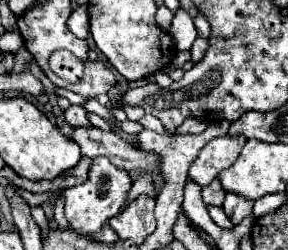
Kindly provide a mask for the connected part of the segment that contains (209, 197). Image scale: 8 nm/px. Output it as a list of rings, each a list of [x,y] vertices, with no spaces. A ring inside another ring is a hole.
[[[218,178],[212,180],[208,186],[202,188],[202,196],[204,196],[204,202],[206,202],[206,204],[222,206],[222,202],[224,202],[224,194],[226,194],[226,192],[222,190],[222,184],[220,184]]]

